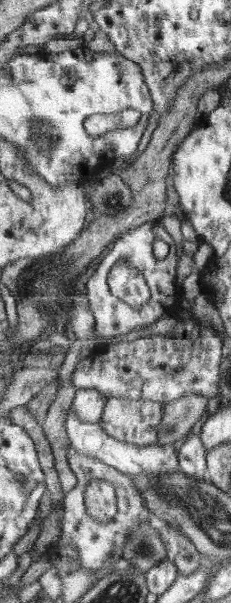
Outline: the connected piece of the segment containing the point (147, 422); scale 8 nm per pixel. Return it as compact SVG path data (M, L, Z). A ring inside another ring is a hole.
M110 398L100 424L119 441L149 446L158 443L163 418L164 404L160 401Z

